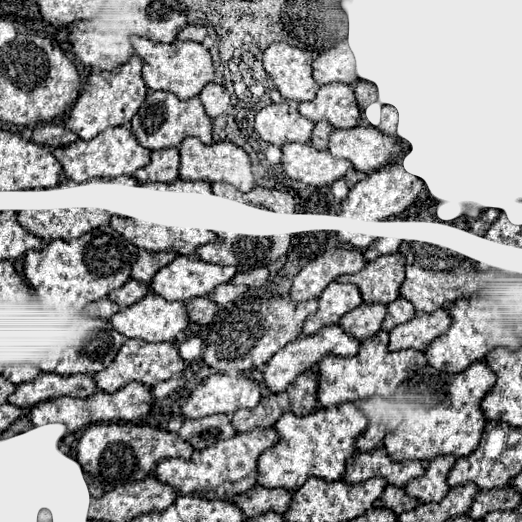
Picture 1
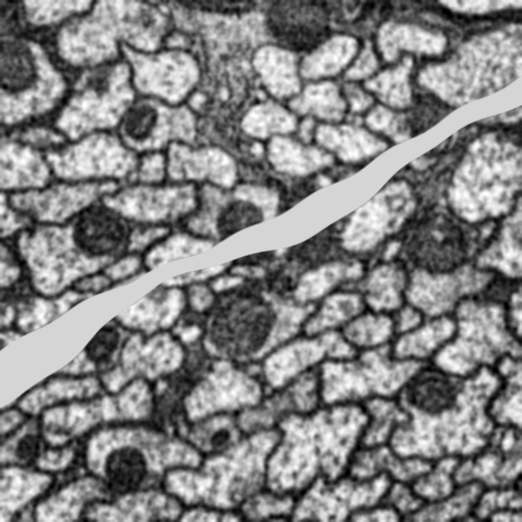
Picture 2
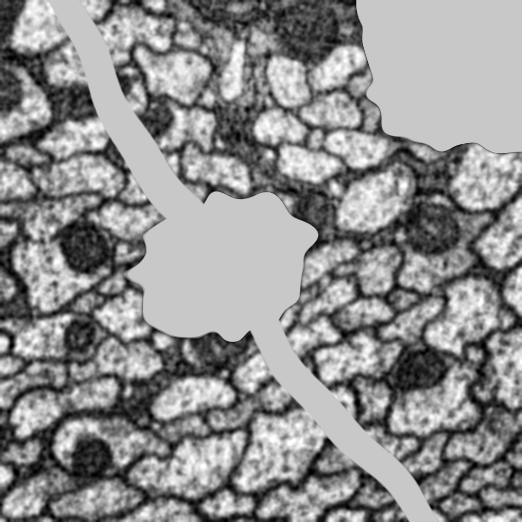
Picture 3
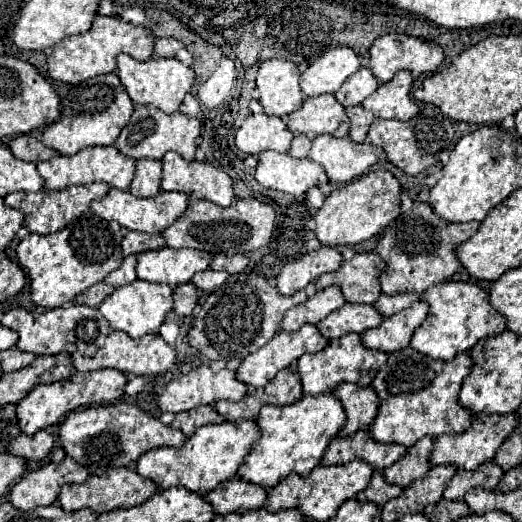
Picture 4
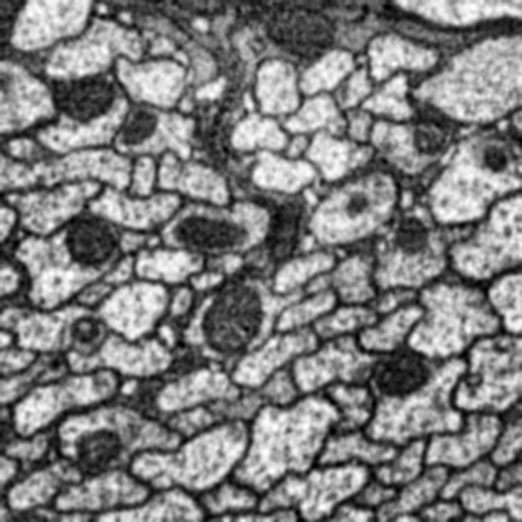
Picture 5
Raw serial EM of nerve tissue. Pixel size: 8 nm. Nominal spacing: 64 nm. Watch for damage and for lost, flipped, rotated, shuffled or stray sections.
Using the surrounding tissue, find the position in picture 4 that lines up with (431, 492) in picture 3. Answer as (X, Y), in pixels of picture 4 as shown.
(422, 498)

